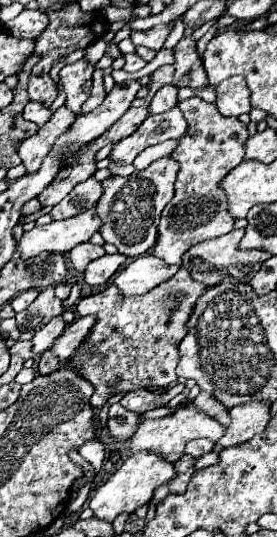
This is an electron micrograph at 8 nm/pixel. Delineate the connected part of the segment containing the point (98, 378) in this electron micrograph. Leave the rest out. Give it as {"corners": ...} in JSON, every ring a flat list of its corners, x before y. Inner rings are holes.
{"corners":[[180,268,170,280,142,296,124,296,114,284,110,284,98,294,80,298,76,314,96,316,96,324,80,348,66,360,66,366,94,386,90,398,92,408,100,410,114,394,146,388,150,384,168,386,176,382,174,370,178,364,178,344,184,334,188,334,190,314,206,290,208,286,192,280,188,270]]}

